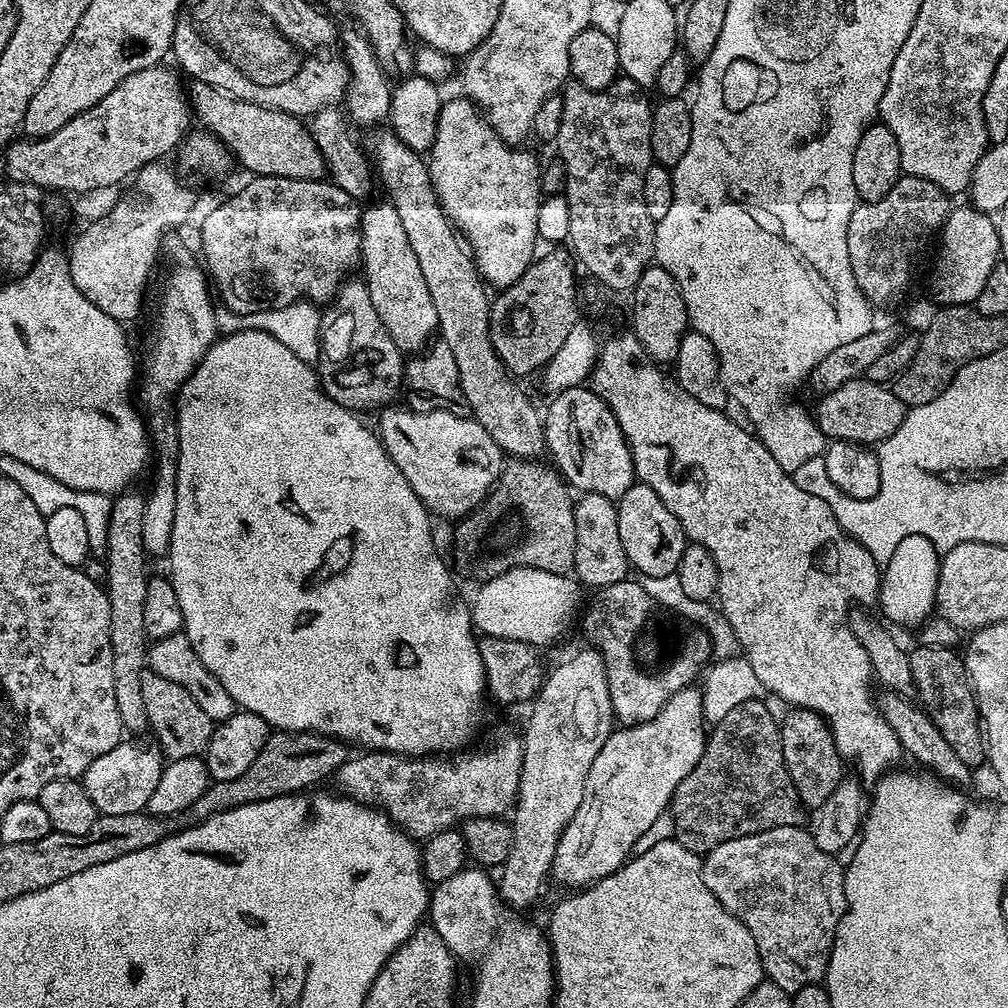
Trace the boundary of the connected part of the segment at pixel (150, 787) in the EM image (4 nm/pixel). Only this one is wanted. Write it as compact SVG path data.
M122 742L114 750L106 750L102 758L94 758L84 771L82 783L90 802L94 802L97 813L101 816L110 814L134 814L143 812L150 802L150 794L158 787L158 778L162 778L165 757L158 751L155 743L128 744Z

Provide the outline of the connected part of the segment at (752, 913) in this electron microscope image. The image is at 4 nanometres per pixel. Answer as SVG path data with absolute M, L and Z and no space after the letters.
M778 826L774 830L727 840L707 852L700 873L706 882L706 890L710 890L725 910L750 930L758 946L764 975L771 983L791 994L799 988L820 984L827 977L838 922L846 910L844 868L833 853L814 846L811 831L803 827Z

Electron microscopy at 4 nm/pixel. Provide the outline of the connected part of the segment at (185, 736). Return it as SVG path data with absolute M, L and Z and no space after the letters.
M145 670L142 674L142 699L151 735L156 735L155 743L168 760L203 757L212 737L214 721L202 706L198 706L198 702L194 702L194 698L190 698L190 690L182 690L182 686L162 678L162 674Z

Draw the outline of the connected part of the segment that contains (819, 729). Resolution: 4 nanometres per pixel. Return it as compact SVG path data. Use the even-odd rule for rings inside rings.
M792 708L779 721L780 741L782 742L782 758L786 762L786 770L790 772L790 782L794 782L794 790L798 790L798 798L805 809L814 810L834 794L834 786L845 779L845 761L840 759L834 746L832 731L828 722L817 712L805 708Z

